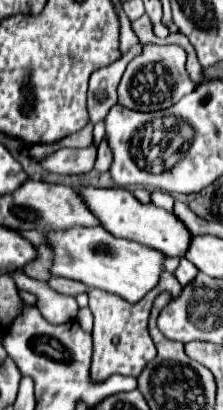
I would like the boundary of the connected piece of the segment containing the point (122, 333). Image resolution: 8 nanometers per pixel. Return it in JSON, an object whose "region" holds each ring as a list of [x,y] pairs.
{"region":[[[162,272],[162,280],[158,288],[154,288],[154,292],[148,292],[148,296],[144,296],[136,304],[130,304],[120,296],[114,296],[102,290],[88,292],[90,310],[94,314],[94,330],[92,330],[94,354],[92,354],[92,368],[90,368],[90,376],[94,384],[108,380],[112,374],[126,374],[126,376],[138,378],[146,368],[146,364],[156,358],[156,348],[148,334],[148,316],[150,316],[154,298],[162,292],[170,292],[172,298],[178,298],[178,294],[182,292],[182,286],[172,274]]]}

